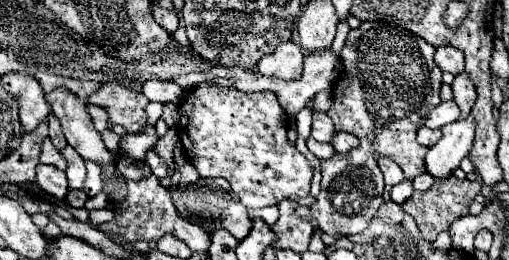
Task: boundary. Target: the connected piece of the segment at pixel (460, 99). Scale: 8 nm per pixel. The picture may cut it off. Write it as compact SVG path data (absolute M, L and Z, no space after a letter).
M459 73L451 87L453 87L453 93L455 93L455 103L461 109L461 117L459 119L465 119L471 113L471 107L473 107L475 99L477 99L475 87L473 87L471 79L465 73Z

